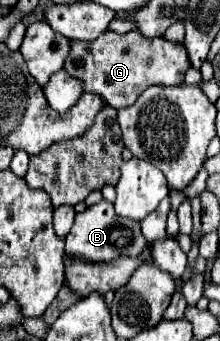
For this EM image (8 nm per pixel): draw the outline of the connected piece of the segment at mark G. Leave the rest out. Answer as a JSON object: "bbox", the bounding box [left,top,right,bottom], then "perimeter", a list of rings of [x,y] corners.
{"bbox":[64,31,190,109],"perimeter":[[[106,31],[96,41],[90,41],[90,43],[88,41],[72,41],[72,51],[68,55],[68,63],[64,63],[64,69],[74,79],[82,81],[84,91],[100,95],[114,109],[132,105],[140,97],[140,93],[150,85],[180,85],[180,83],[184,83],[184,73],[188,67],[190,67],[190,61],[188,61],[188,53],[182,43],[172,43],[162,37],[150,39],[150,37],[144,37],[140,31],[130,31],[124,35],[114,33],[114,31]]]}

